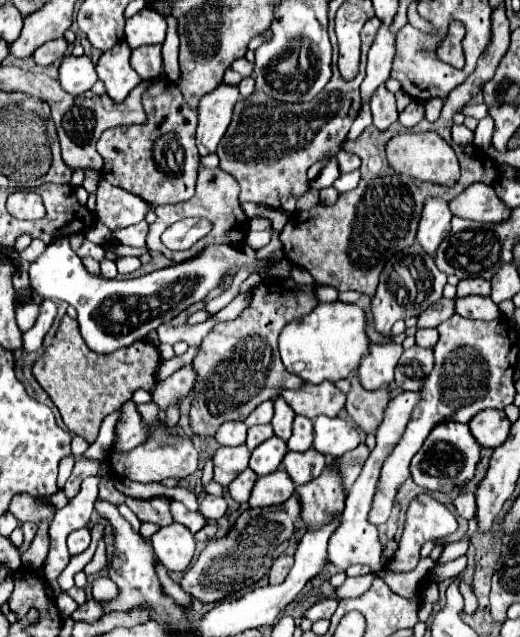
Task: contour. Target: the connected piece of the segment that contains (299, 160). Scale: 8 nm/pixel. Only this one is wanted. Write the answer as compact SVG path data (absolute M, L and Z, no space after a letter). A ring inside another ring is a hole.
M374 16L363 26L363 56L361 70L353 82L345 82L333 62L333 76L329 84L309 104L275 102L263 92L239 100L233 110L233 120L225 132L217 156L221 170L229 172L241 186L241 202L255 202L261 206L295 212L297 198L309 190L307 168L325 154L335 156L339 144L345 140L353 120L361 110L359 86L365 78L367 52L375 40L381 21ZM301 132L301 134L299 134Z

